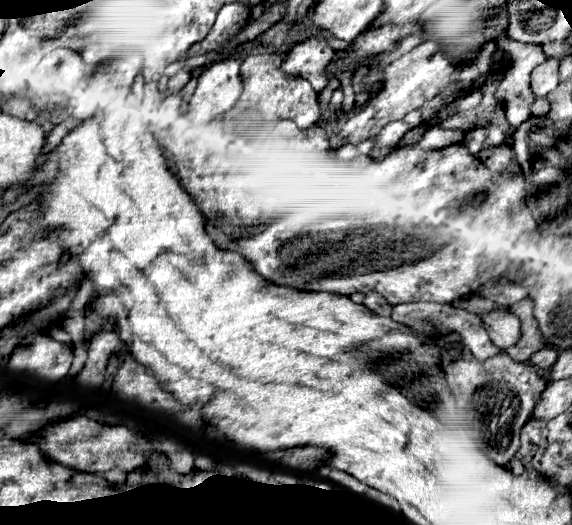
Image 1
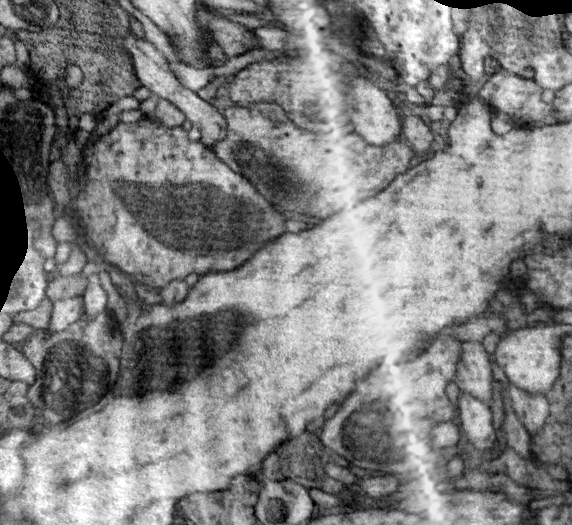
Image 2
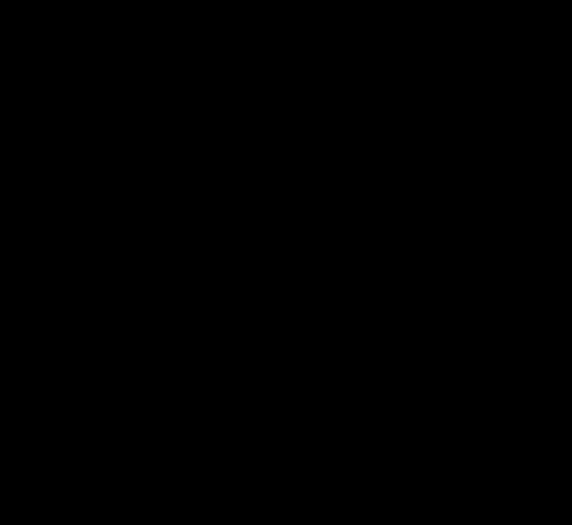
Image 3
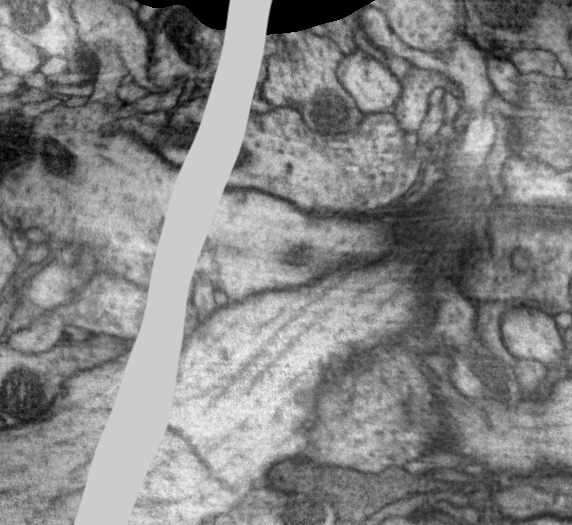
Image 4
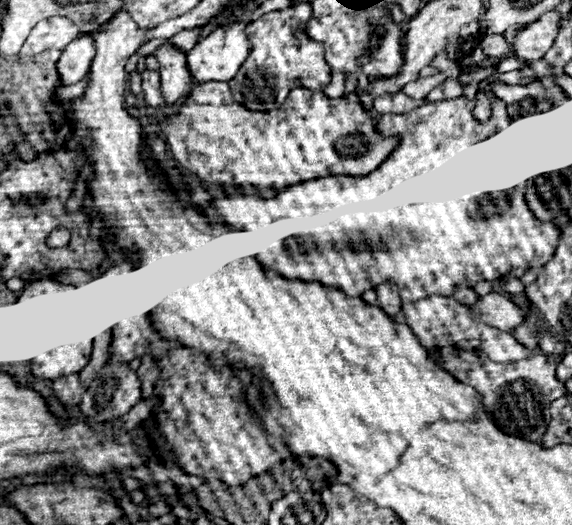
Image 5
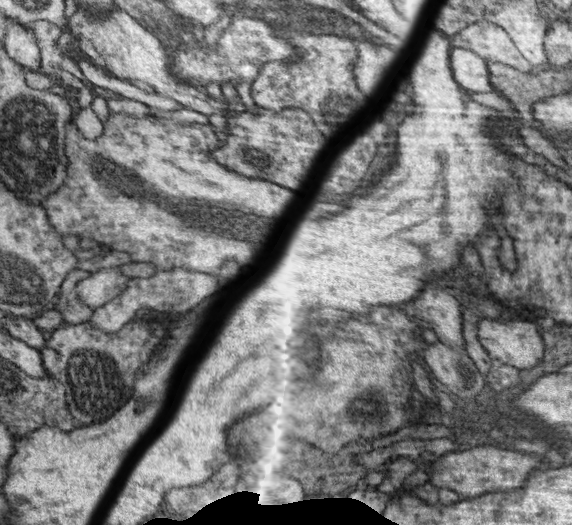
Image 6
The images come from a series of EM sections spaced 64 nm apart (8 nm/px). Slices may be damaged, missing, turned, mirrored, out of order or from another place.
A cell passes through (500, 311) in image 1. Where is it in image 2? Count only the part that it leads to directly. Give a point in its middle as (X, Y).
(67, 311)

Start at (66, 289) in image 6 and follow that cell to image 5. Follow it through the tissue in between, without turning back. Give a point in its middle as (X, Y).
(527, 334)

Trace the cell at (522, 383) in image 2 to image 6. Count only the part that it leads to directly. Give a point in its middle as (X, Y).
(514, 344)

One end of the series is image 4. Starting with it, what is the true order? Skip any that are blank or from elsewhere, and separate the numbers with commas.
4, 5, 6, 1, 2

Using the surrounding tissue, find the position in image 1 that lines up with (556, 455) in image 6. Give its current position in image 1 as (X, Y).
(8, 424)

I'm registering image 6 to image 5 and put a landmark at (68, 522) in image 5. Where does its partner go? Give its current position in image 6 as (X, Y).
(489, 485)

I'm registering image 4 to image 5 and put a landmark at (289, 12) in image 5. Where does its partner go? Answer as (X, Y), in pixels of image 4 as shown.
(304, 36)

